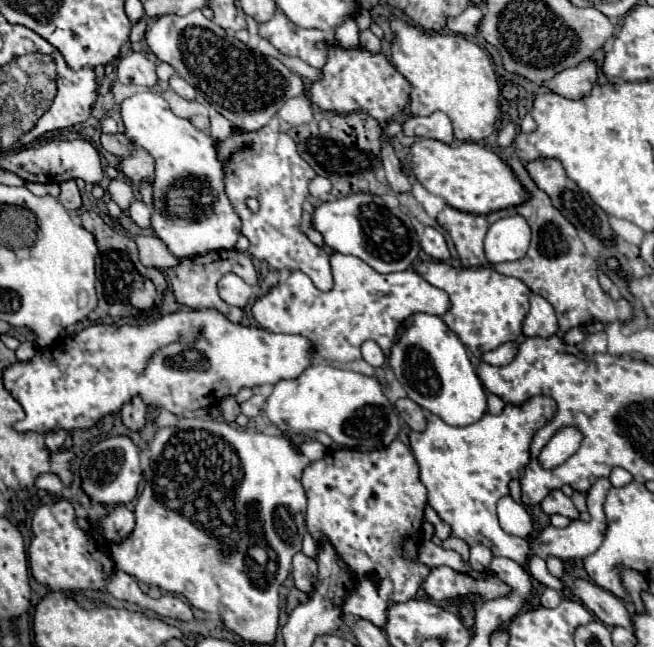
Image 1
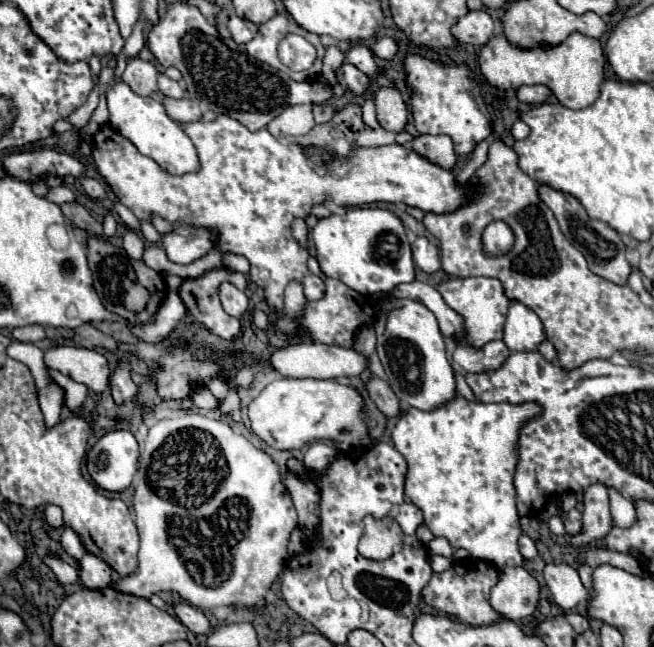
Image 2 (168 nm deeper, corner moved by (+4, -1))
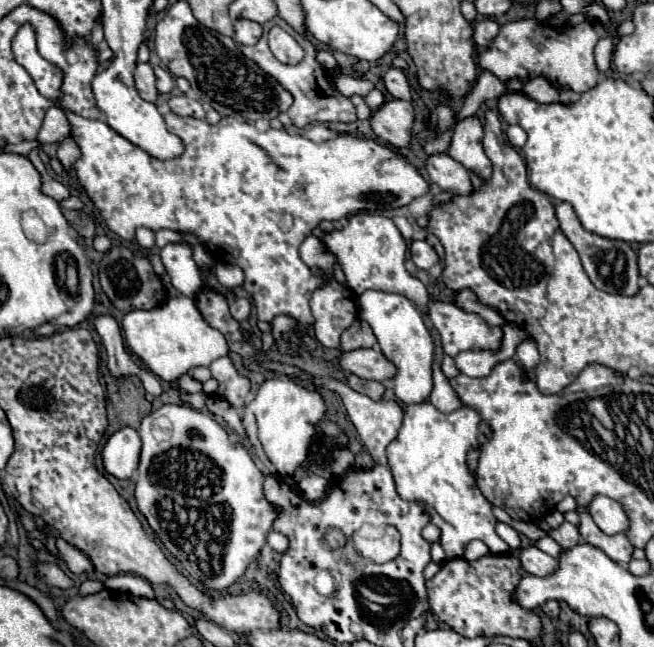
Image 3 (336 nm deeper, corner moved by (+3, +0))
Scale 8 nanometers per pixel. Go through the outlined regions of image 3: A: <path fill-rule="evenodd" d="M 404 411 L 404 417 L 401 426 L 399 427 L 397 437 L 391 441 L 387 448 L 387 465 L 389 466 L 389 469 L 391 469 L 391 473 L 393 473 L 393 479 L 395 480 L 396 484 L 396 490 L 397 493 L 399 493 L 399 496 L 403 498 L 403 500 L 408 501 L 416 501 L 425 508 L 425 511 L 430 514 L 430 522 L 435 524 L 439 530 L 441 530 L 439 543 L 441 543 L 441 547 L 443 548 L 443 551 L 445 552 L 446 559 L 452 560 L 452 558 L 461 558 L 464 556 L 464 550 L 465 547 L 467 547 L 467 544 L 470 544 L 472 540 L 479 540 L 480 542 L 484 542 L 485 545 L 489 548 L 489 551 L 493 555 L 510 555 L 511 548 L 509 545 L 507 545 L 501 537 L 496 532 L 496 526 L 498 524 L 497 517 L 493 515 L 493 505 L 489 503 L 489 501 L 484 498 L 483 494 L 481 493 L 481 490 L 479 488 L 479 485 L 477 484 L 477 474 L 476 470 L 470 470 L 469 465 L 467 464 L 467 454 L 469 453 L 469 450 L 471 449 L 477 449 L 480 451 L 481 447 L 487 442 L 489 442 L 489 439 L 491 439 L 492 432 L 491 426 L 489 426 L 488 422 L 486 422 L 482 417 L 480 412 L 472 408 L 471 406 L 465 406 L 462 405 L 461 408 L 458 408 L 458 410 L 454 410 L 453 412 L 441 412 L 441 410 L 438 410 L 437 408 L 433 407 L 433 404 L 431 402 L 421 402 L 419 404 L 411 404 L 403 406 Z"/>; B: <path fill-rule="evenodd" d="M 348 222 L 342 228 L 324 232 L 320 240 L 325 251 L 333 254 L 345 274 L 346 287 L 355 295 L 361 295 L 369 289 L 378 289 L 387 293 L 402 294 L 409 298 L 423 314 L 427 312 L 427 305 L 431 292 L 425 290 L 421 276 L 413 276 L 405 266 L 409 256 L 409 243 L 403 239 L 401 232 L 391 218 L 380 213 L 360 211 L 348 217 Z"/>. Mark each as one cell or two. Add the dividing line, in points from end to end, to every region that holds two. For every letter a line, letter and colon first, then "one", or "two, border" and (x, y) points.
A: one
B: one

